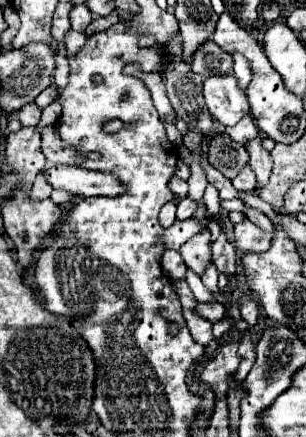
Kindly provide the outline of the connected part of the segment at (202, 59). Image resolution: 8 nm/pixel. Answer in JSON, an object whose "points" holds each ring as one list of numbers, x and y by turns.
{"points":[[208,39,192,55,190,67,194,73,200,73,204,77,218,73,232,73,232,55,228,55,212,39]]}

